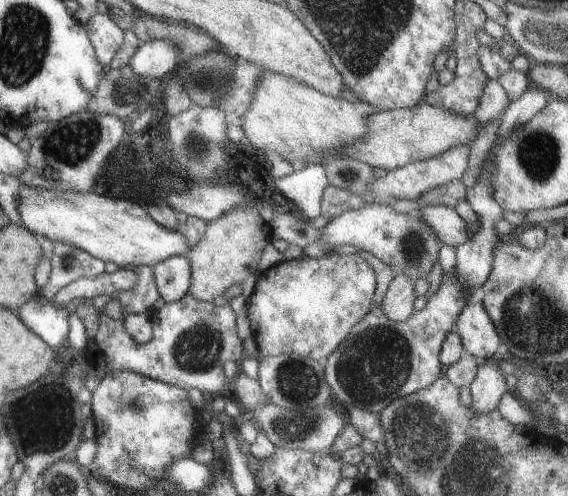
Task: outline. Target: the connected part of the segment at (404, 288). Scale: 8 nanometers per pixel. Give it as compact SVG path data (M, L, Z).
M398 273L394 276L388 289L384 293L380 304L383 313L391 321L403 321L414 314L415 280Z

